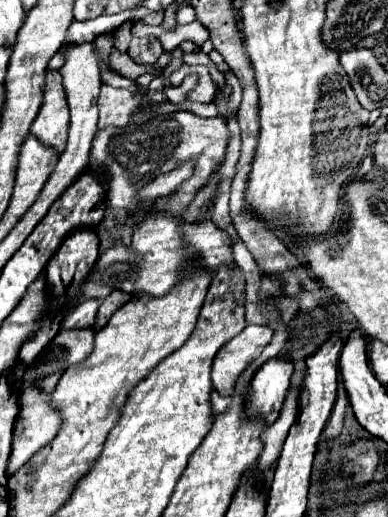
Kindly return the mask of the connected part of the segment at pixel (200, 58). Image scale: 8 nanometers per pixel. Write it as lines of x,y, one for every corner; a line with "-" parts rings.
202,51
184,53
182,61
189,65
206,65
207,67
212,63
208,54

